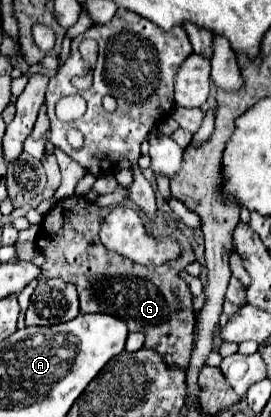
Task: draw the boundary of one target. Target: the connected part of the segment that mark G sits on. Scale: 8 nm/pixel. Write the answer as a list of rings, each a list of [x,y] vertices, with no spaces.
[[[71,196],[55,204],[55,208],[43,218],[37,236],[37,246],[47,256],[47,262],[41,266],[45,278],[73,282],[79,292],[81,312],[103,312],[125,318],[131,332],[141,330],[145,334],[147,348],[159,352],[169,366],[185,370],[189,366],[195,326],[191,294],[187,284],[179,278],[179,272],[191,262],[193,254],[187,238],[165,212],[159,212],[157,220],[145,220],[145,226],[153,236],[173,236],[183,250],[177,260],[169,260],[161,266],[141,266],[101,244],[99,230],[105,214],[107,208],[97,208],[81,196]]]

